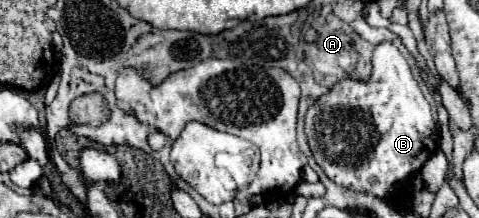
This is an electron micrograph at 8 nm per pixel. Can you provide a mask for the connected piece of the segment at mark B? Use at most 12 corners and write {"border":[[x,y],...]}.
{"border":[[403,53],[313,103],[325,175],[391,199],[437,151]]}

